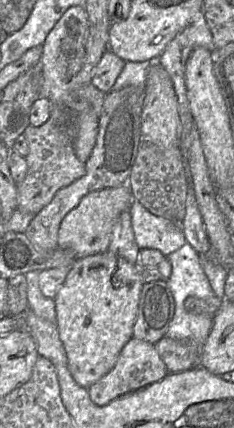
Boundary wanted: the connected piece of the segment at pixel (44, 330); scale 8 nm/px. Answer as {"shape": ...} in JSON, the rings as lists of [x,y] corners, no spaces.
{"shape":[[[27,310],[23,315],[23,325],[32,335],[39,356],[47,358],[54,366],[67,366],[67,356],[56,323],[44,320]]]}

